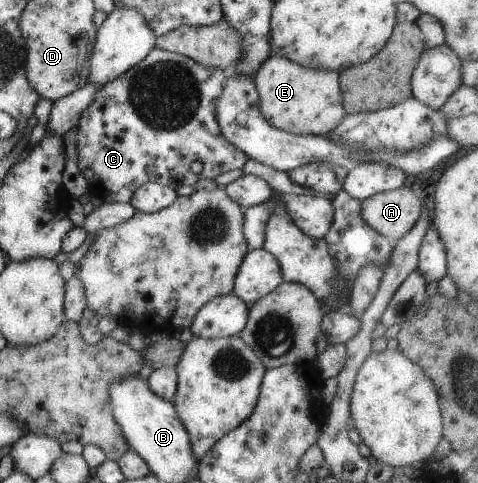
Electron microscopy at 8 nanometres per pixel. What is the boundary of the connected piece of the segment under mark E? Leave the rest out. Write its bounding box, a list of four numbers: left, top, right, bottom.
[253,56,347,135]

